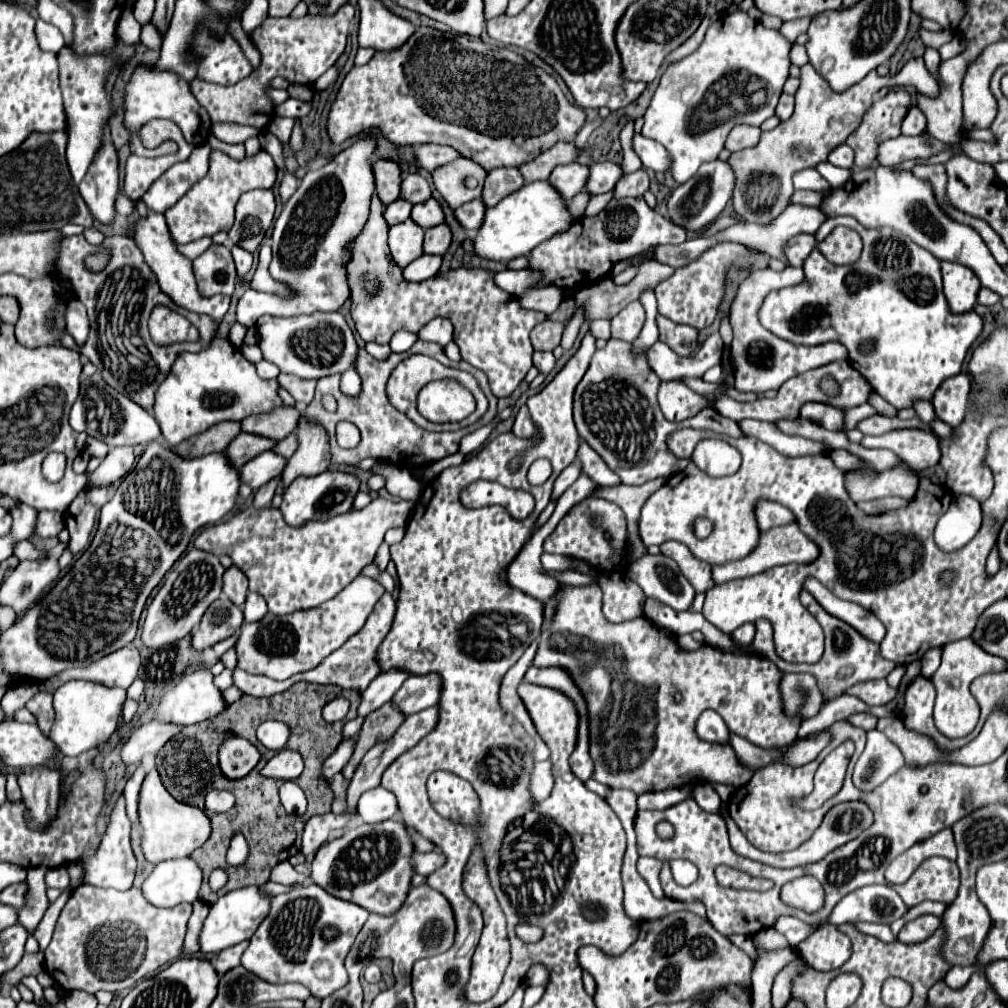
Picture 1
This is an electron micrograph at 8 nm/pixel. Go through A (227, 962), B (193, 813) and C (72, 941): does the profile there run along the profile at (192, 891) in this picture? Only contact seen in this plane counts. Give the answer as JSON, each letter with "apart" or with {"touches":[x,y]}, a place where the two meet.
{"A":"apart","B":{"touches":[172,859]},"C":{"touches":[155,904]}}

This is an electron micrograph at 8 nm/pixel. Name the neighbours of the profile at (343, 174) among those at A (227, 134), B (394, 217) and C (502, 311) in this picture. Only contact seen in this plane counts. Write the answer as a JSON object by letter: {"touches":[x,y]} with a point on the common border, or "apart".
{"A":"apart","B":"apart","C":{"touches":[349,243]}}

